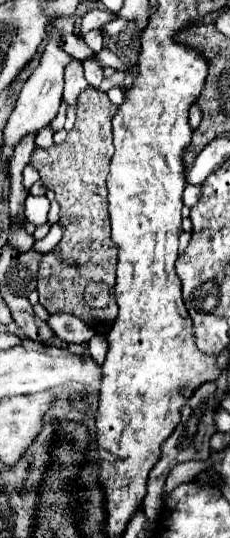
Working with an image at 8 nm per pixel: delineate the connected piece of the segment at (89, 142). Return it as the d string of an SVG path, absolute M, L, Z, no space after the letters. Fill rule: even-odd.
M86 87L78 95L76 123L74 123L74 129L68 133L66 141L62 145L52 145L50 149L34 149L32 159L30 159L30 165L38 169L44 185L56 193L56 201L60 203L60 221L58 223L64 227L62 241L56 245L54 251L46 253L40 263L40 271L38 271L40 305L44 305L50 315L52 313L76 315L78 319L92 325L94 329L104 325L106 321L114 321L118 315L118 305L116 305L116 297L114 297L118 247L112 243L112 237L110 237L108 189L106 189L108 165L114 155L112 117L116 115L116 111L118 111L118 107L108 99L108 95L104 91ZM64 259L76 259L80 263L80 267L70 267L64 263Z

